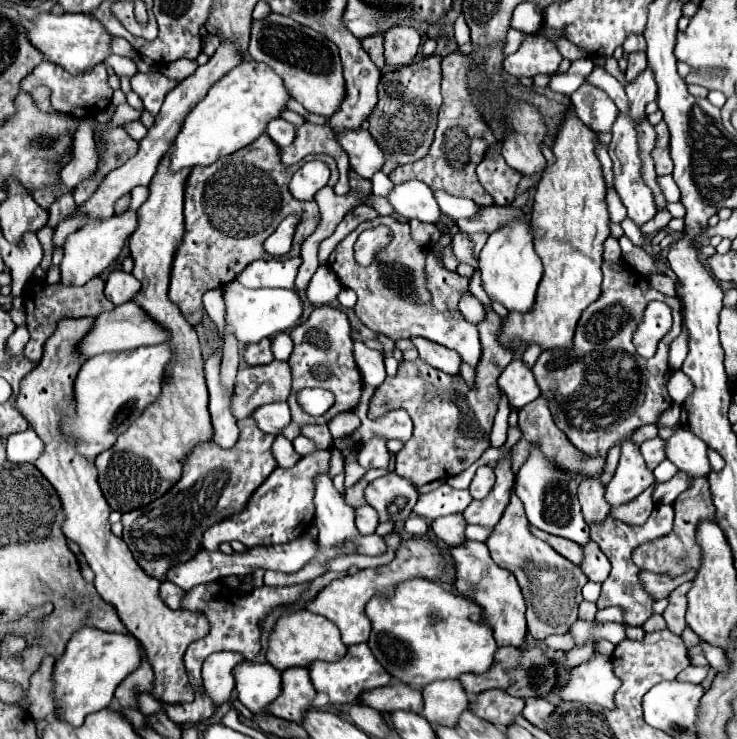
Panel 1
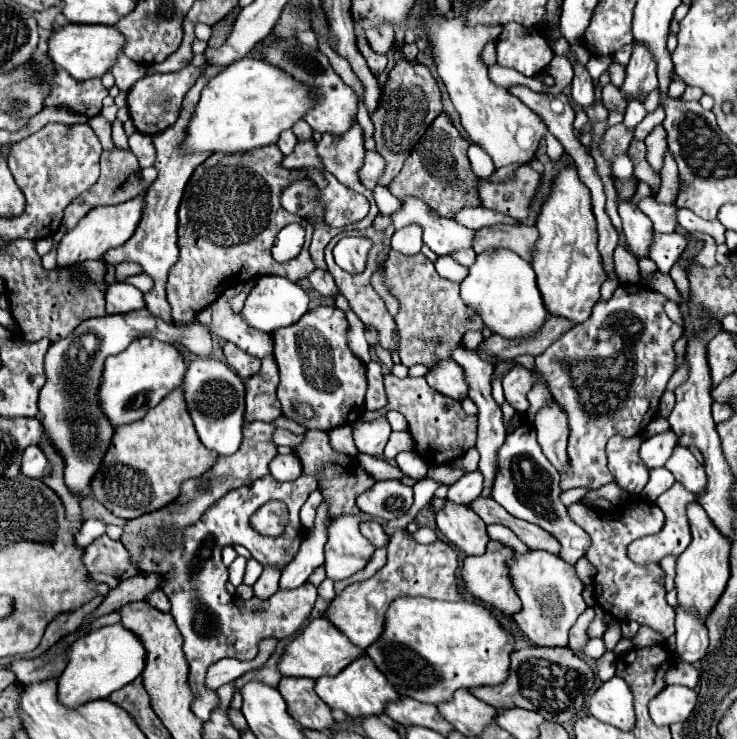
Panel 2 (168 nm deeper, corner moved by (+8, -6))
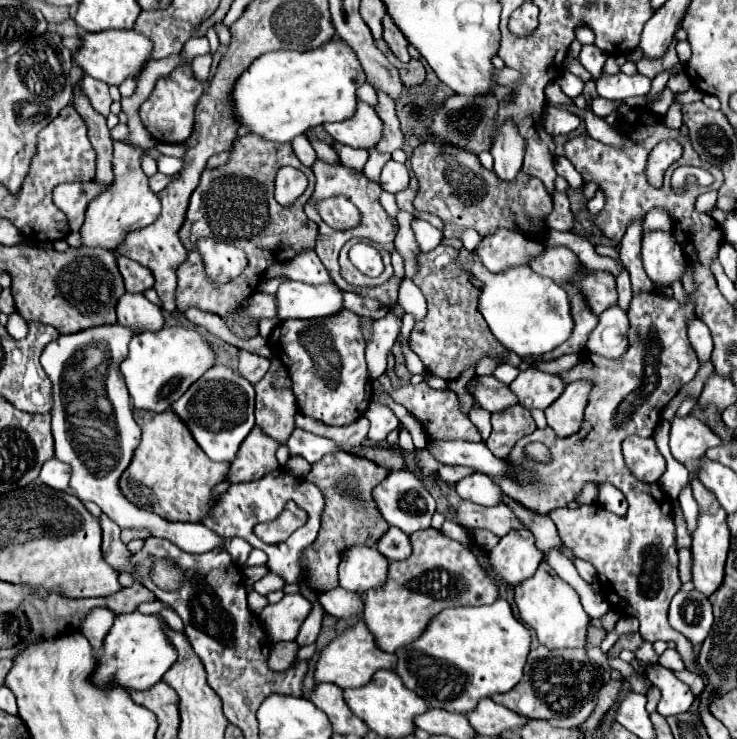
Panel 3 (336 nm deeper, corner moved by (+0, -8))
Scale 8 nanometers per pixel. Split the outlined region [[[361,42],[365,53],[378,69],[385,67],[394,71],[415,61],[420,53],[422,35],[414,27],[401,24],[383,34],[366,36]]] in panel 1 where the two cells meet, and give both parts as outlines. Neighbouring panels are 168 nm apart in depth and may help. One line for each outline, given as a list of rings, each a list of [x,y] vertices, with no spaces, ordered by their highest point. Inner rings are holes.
[[[396,25],[383,32],[385,68],[394,71],[415,61],[422,35],[412,26]]]
[[[383,34],[366,36],[361,42],[365,53],[370,56],[372,63],[376,65],[378,69],[384,69]]]

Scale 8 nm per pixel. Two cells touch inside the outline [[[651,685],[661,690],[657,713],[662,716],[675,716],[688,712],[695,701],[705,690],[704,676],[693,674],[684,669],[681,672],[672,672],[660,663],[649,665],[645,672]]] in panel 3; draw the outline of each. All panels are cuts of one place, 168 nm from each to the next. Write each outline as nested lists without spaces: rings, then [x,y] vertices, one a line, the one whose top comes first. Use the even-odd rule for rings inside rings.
[[[660,663],[649,665],[645,672],[651,685],[661,690],[657,713],[662,716],[675,716],[688,712],[695,701],[695,696],[685,682],[676,677],[675,672],[662,667]]]
[[[686,669],[681,670],[681,672],[675,672],[675,675],[678,679],[687,684],[695,697],[700,697],[702,695],[706,683],[704,676],[693,674]]]

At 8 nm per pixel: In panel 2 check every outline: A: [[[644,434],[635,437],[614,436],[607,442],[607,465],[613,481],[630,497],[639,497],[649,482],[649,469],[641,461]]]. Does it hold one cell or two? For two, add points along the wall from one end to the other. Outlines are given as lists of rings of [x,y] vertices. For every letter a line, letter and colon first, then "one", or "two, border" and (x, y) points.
A: one

